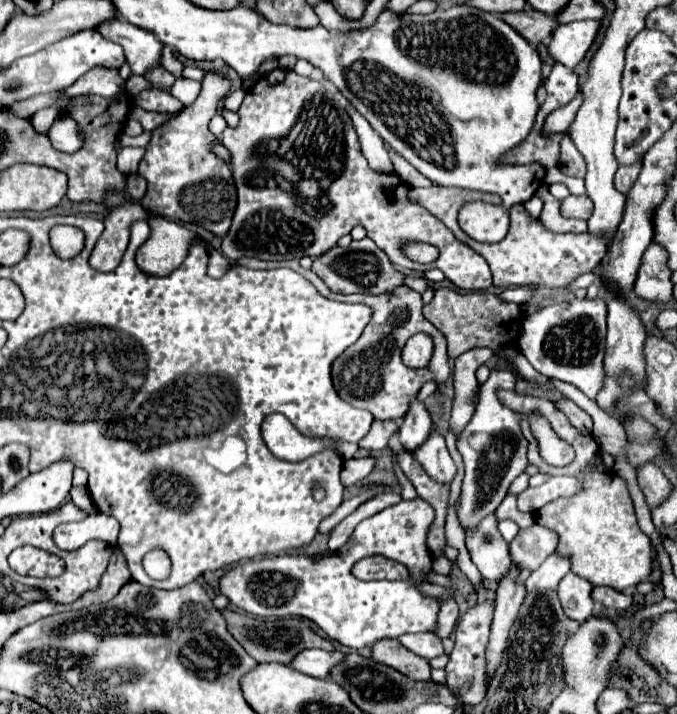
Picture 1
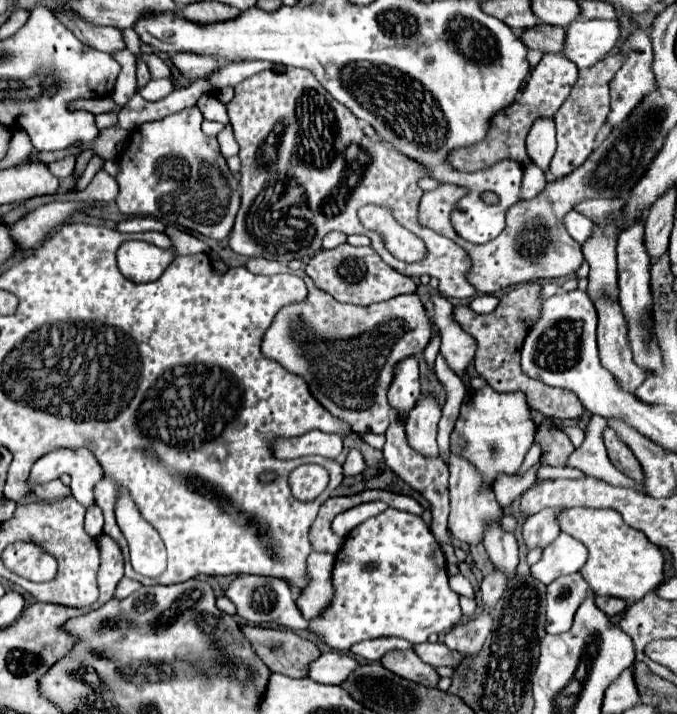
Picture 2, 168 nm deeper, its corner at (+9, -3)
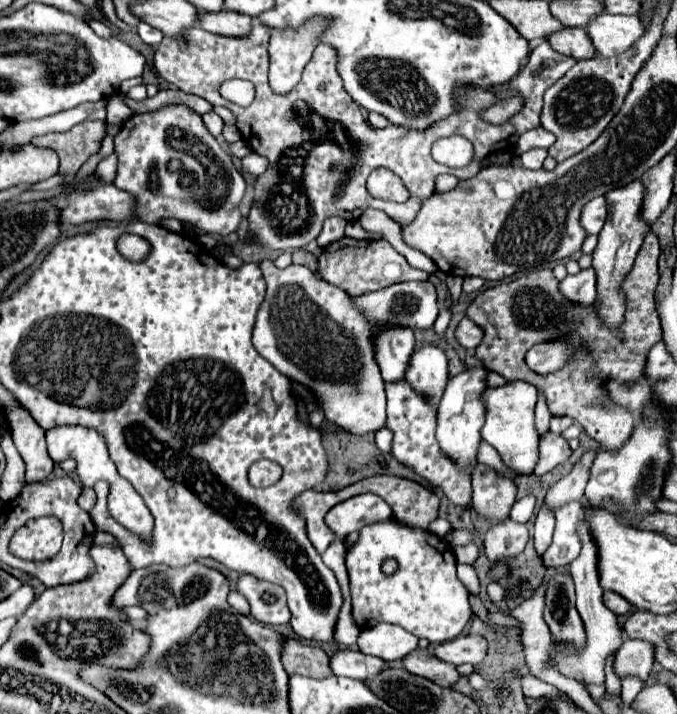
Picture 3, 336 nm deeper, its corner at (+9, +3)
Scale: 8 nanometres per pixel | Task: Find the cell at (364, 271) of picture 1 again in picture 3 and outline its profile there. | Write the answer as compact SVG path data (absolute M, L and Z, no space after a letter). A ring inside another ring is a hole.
M343 237L323 249L319 255L319 275L329 281L331 285L347 291L351 297L365 295L369 291L377 291L383 287L389 287L391 283L401 283L401 281L425 281L429 273L415 269L407 263L407 259L397 253L389 241L357 241Z

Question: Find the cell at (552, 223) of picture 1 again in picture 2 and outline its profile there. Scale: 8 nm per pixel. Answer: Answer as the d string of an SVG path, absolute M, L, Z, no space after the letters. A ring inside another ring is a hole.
M569 211L569 213L563 217L563 223L565 223L567 233L569 233L577 243L585 243L585 239L591 235L591 229L593 229L593 221L589 221L587 217L583 217L583 215L577 213L577 211Z

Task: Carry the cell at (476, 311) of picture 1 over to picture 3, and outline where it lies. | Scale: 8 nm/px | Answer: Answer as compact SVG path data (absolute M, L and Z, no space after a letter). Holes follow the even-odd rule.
M651 231L639 249L627 279L623 279L627 315L619 331L603 331L603 327L599 327L599 315L595 315L595 309L599 309L597 301L591 307L579 307L577 303L563 299L559 281L551 269L533 271L481 291L471 301L471 307L467 307L467 317L471 317L485 331L483 343L477 347L477 357L485 367L503 375L507 381L521 379L541 389L547 397L551 415L567 415L579 421L589 437L601 445L601 449L617 451L635 429L635 417L625 407L611 401L603 383L635 383L645 379L647 353L661 339L661 323L655 309L659 253L659 239ZM567 335L579 335L579 339L583 339L583 347L573 351L563 369L549 375L537 375L527 367L525 353L535 343L543 343L547 339L567 339Z

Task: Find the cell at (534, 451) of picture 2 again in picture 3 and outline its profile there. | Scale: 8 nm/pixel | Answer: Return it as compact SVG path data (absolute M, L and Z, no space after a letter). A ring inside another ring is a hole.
M537 391L537 405L535 405L535 425L537 425L537 431L539 435L545 435L549 431L549 419L551 419L551 413L547 409L547 403L543 399L543 391Z

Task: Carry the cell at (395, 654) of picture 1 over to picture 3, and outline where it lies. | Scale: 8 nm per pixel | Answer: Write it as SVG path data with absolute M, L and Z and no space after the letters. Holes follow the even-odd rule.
M415 649L411 651L405 659L405 669L419 675L419 677L425 677L425 679L431 679L433 683L437 685L443 685L443 687L453 687L457 681L459 681L459 671L449 665L449 663L443 663L441 659L437 659L429 649Z

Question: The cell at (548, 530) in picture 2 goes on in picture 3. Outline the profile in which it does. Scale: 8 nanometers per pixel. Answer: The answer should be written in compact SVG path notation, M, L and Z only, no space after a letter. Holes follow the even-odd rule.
M585 451L583 457L573 465L571 473L565 475L561 481L557 481L549 489L545 503L551 507L551 511L559 509L561 505L565 505L569 501L579 501L583 497L585 485L589 481L589 469L591 469L593 459L595 459L595 451Z

